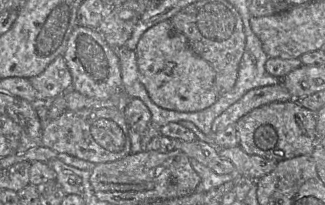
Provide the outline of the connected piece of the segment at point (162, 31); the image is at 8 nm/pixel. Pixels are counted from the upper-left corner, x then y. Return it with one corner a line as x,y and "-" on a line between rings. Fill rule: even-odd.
170,20
146,30
137,43
135,54
140,82
156,105
178,112
196,112
218,99
213,68
192,51
184,35
173,28

